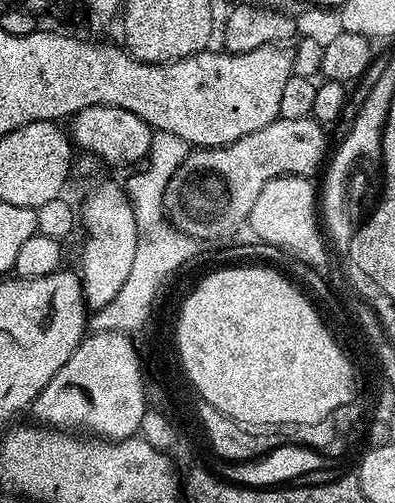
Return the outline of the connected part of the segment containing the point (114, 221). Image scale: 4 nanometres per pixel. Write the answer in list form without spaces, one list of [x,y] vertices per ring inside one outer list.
[[[109,180],[101,184],[79,208],[79,220],[85,224],[85,249],[81,252],[81,290],[90,309],[107,306],[119,294],[131,271],[137,249],[137,223],[129,194],[120,183]]]

